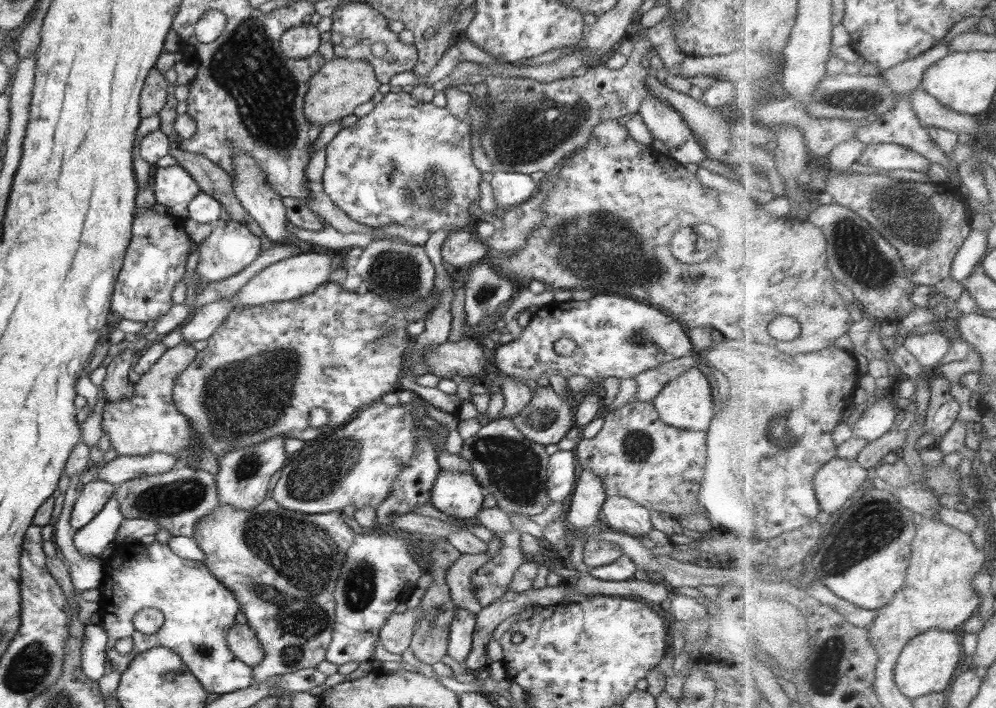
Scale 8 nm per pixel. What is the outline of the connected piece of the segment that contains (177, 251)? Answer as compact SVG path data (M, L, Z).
M153 207L134 209L132 237L124 255L120 274L114 283L114 292L109 307L106 325L127 318L147 324L158 320L173 306L172 292L179 280L184 280L186 263L192 238L184 229L185 221L180 218L156 213Z

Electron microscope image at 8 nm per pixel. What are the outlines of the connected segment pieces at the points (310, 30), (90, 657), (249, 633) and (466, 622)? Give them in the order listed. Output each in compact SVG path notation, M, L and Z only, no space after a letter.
M311 24L290 28L280 38L282 54L288 59L306 59L315 56L321 44L321 33Z
M85 625L85 640L81 649L82 671L92 681L98 681L106 674L106 648L109 642L107 633L101 625Z
M234 623L228 630L225 640L234 656L248 666L252 667L262 661L264 657L262 646L248 623Z
M458 608L454 614L454 620L450 622L447 654L462 665L472 649L475 624L476 614L464 608Z

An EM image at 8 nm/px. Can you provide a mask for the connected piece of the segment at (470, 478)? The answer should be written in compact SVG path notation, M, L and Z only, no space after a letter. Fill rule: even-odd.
M441 469L431 490L431 503L445 515L454 516L461 522L475 517L483 508L485 488L473 473Z

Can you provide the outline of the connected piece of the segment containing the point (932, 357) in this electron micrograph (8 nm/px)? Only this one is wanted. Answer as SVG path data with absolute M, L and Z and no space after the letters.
M940 331L906 337L904 344L919 358L926 370L938 370L942 358L952 348L950 338Z

